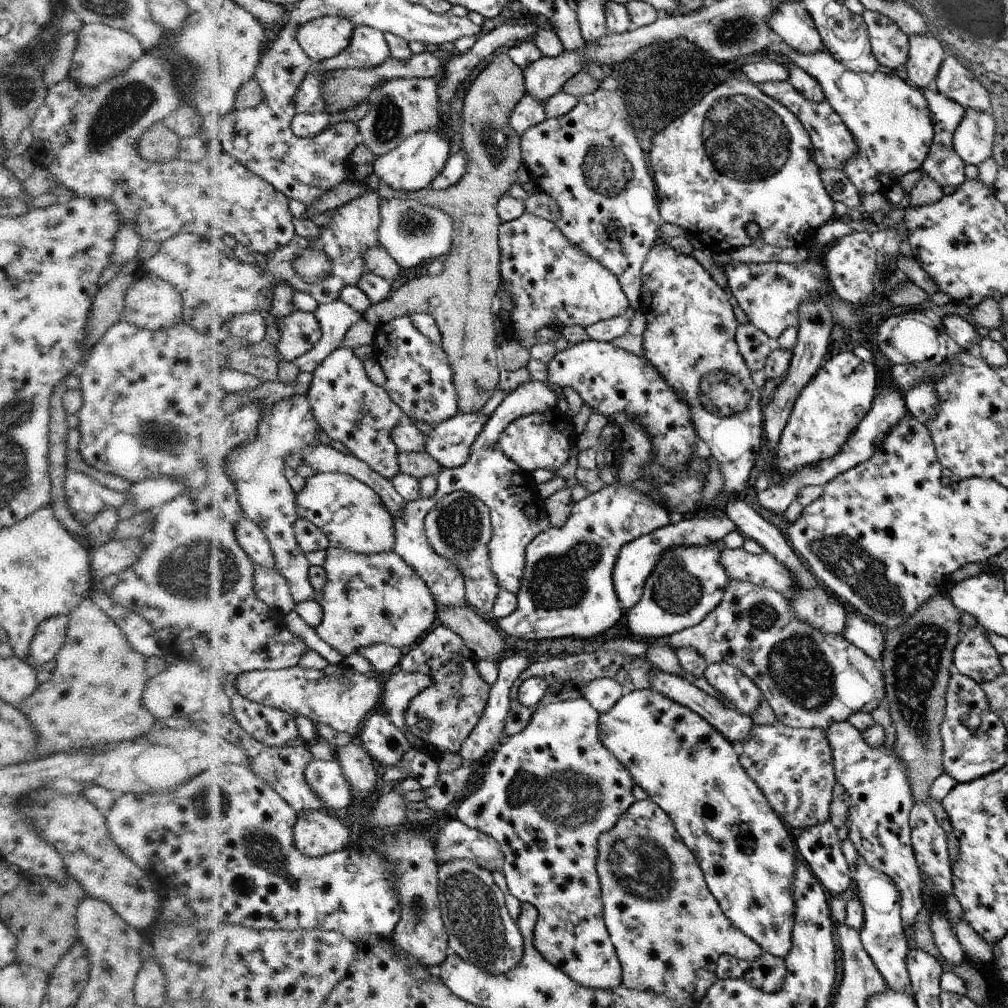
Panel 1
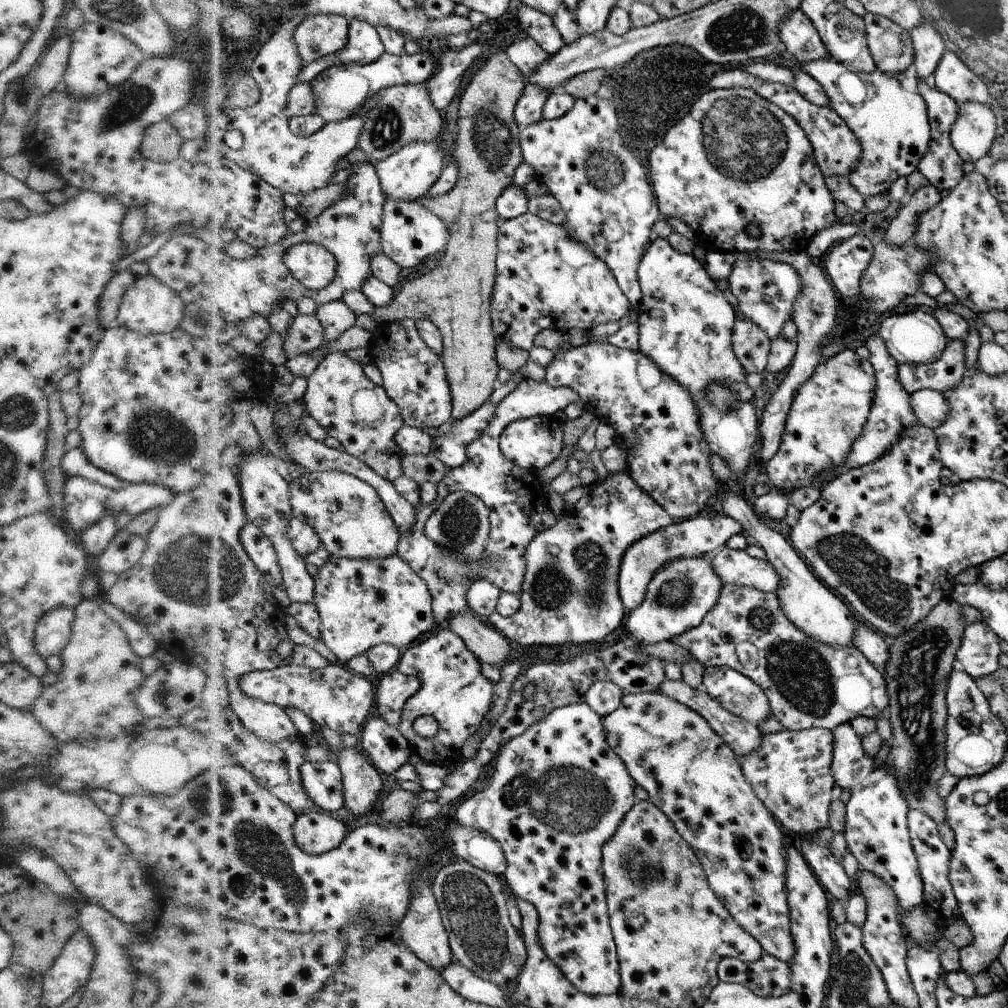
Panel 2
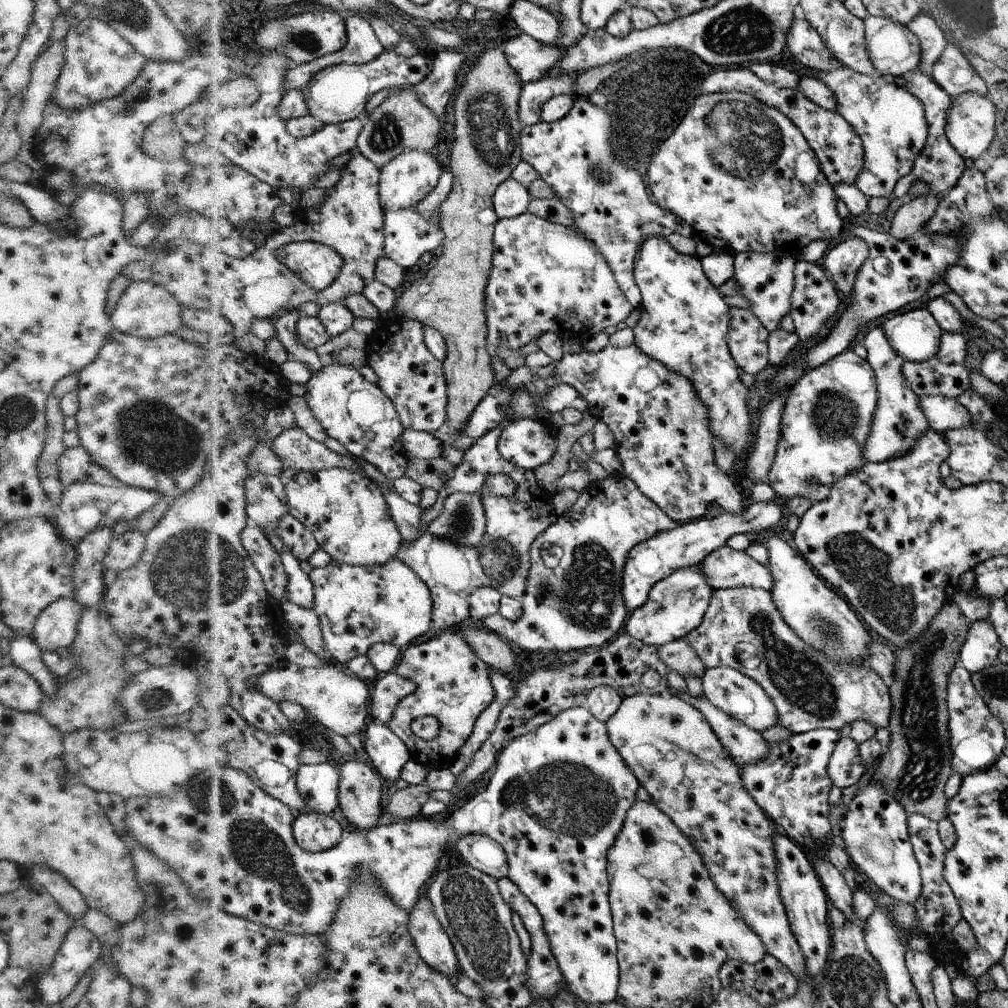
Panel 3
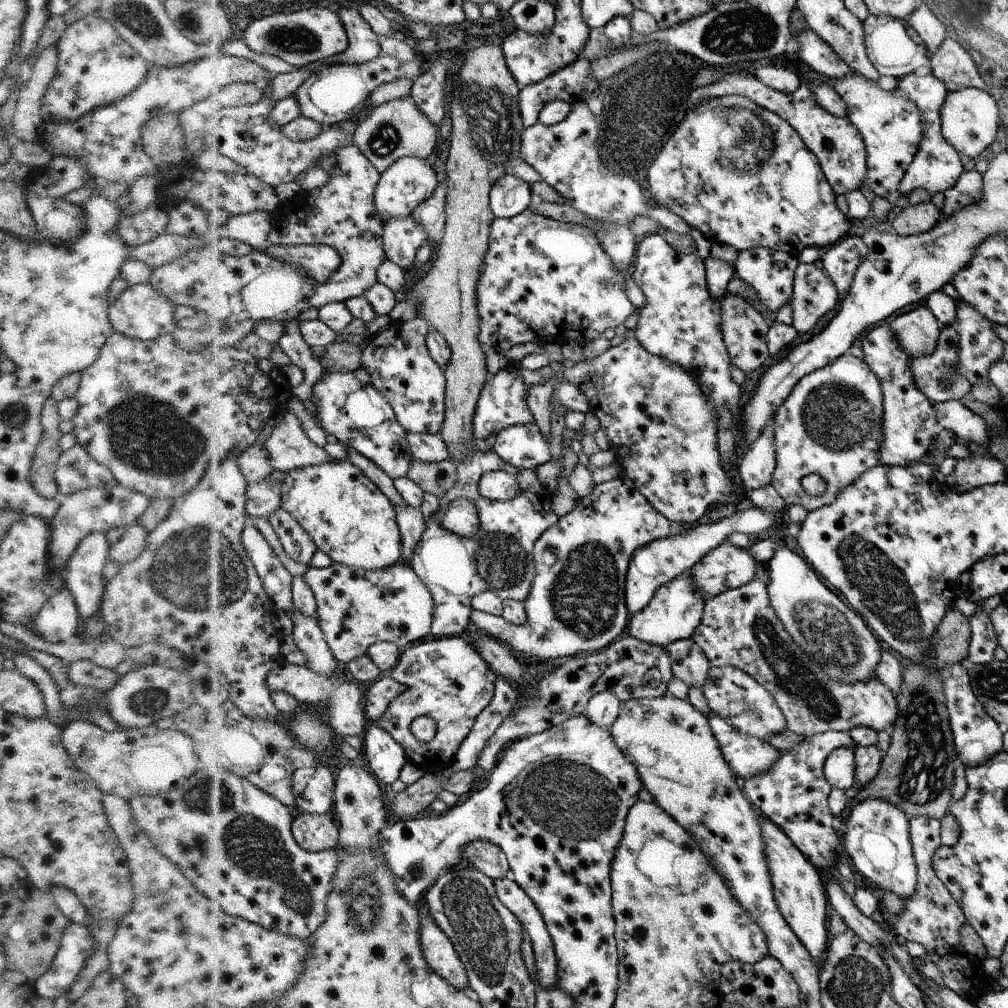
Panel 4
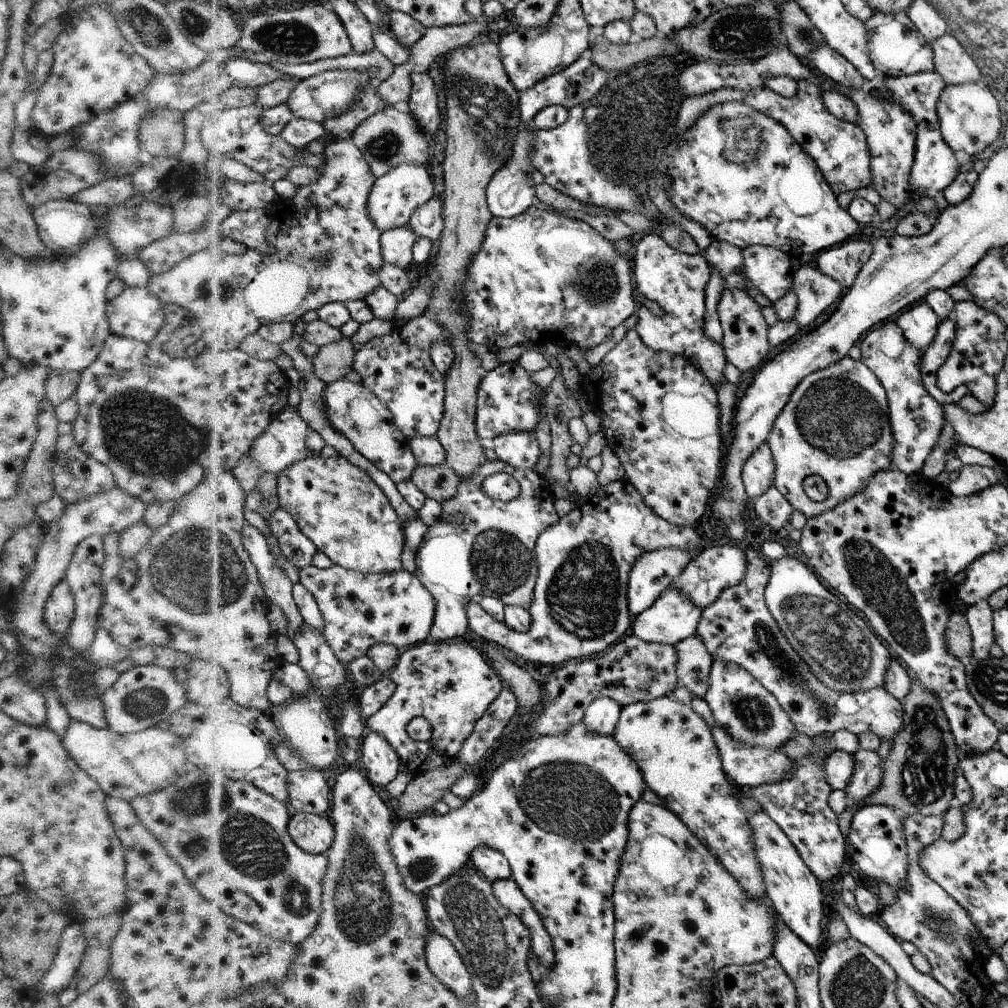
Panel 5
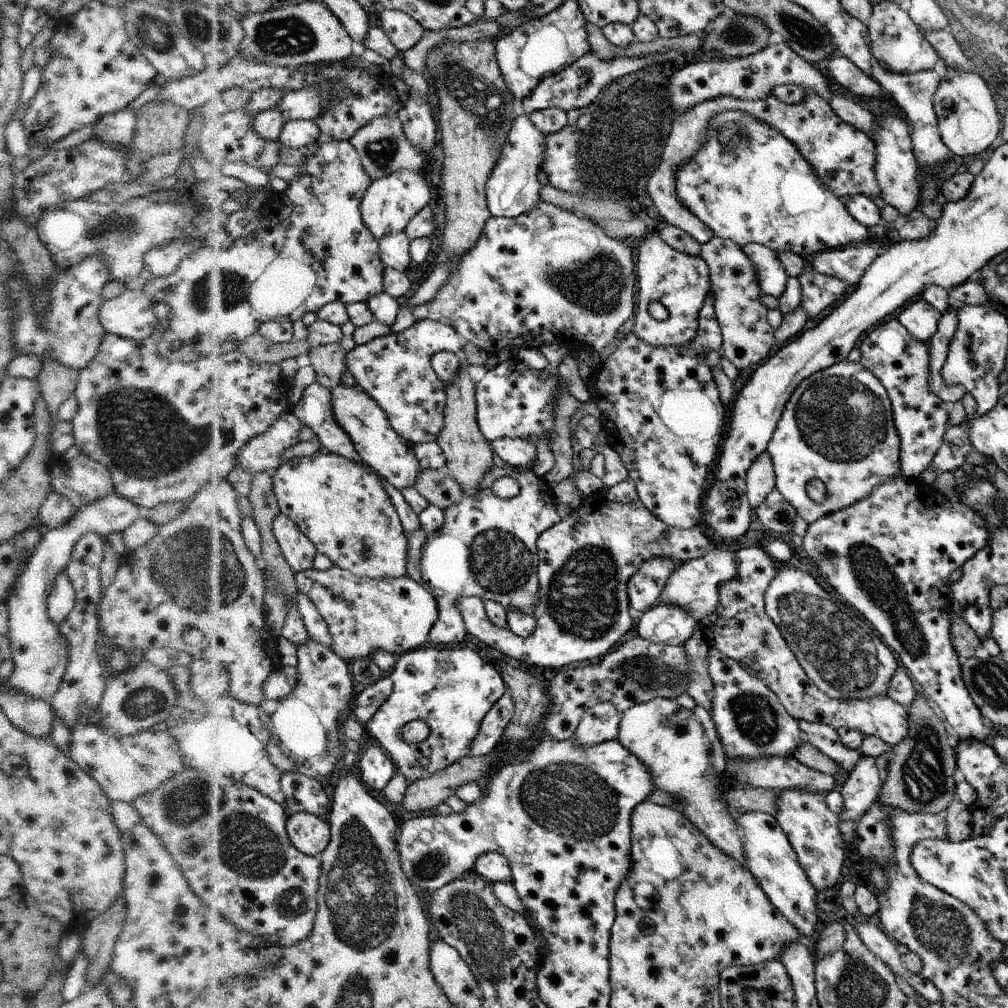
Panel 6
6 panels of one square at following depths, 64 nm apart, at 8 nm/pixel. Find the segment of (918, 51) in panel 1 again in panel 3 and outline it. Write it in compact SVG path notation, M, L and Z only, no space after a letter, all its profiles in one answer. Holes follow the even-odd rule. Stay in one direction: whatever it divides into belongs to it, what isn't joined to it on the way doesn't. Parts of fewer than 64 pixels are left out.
M921 10L907 26L921 42L921 64L932 66L948 43L944 30L940 30L940 26L926 14L926 10Z

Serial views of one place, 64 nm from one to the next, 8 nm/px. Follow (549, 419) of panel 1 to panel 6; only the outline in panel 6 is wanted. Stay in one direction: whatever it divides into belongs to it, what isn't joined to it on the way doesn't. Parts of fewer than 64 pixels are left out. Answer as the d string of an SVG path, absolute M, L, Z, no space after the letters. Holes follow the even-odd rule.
M504 437L493 440L490 445L510 467L525 466L536 459L536 445L529 439Z

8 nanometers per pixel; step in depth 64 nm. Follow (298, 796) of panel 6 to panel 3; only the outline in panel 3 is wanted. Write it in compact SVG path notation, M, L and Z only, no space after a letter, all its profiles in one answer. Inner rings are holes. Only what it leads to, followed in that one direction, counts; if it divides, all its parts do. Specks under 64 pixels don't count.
M328 761L317 765L304 764L298 772L298 786L306 804L311 809L328 815L333 815L336 808L341 808L341 781L341 770Z

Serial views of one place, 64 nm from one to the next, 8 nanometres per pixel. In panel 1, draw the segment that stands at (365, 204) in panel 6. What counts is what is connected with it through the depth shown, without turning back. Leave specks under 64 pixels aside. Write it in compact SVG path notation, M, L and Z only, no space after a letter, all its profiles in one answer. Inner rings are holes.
M427 131L415 134L390 154L378 157L372 168L382 182L393 189L415 193L423 191L424 188L432 188L433 182L448 166L452 156L452 146L448 139L445 140L443 132Z

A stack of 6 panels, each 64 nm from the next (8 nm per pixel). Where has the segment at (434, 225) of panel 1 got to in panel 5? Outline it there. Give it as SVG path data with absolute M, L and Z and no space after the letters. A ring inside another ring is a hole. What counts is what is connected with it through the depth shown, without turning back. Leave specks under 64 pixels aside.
M411 224L387 230L382 237L385 261L407 269L414 262L414 247L419 238Z

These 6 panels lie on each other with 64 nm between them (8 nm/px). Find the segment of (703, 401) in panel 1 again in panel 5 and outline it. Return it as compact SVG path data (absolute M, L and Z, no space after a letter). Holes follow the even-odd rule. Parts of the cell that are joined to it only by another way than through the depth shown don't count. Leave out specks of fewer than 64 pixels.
M647 233L639 236L638 244L635 246L634 261L634 282L637 282L637 289L643 299L657 302L658 306L664 310L663 316L655 316L645 306L638 306L638 320L634 329L641 335L641 341L652 350L678 353L690 359L694 366L697 366L710 379L715 387L725 380L724 370L728 360L725 350L720 343L715 343L705 334L705 294L708 292L709 280L712 278L711 266L701 253L689 255L681 251L674 250L661 235Z

